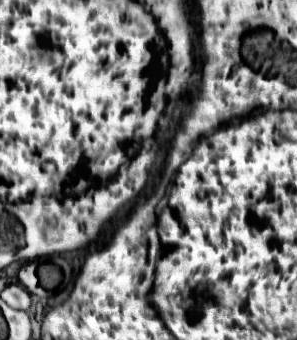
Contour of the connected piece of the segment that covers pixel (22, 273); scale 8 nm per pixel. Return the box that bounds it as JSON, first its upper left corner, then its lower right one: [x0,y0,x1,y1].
[17,262,51,298]

